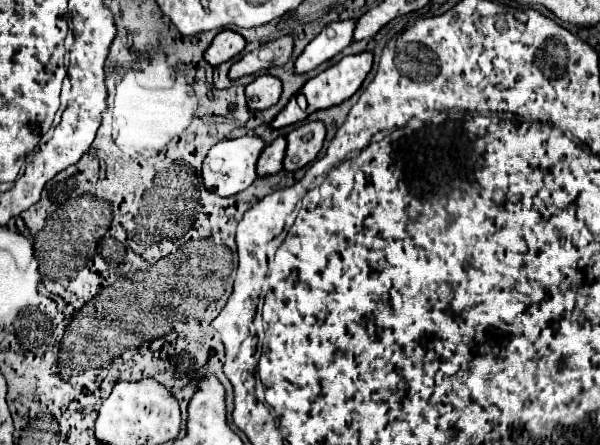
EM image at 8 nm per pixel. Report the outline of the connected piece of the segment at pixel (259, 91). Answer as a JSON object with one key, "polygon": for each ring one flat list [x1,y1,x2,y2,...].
{"polygon":[[264,74,264,76,258,76,254,82,250,82,244,92,248,98,246,102,250,110,266,110,280,100,282,84,276,76]]}

